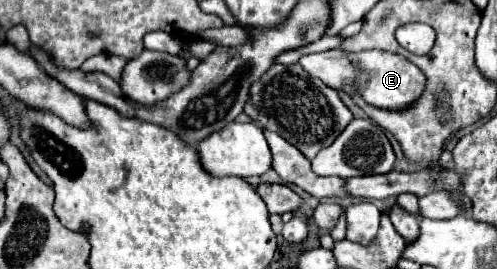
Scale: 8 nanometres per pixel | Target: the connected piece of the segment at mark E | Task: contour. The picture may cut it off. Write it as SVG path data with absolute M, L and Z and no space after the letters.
M328 50L305 54L303 56L303 68L323 80L331 88L343 88L347 94L361 94L365 102L385 108L385 110L399 110L407 108L411 102L415 102L423 88L425 88L425 76L423 72L411 64L407 58L383 50L365 50L359 54L347 54L341 50Z

